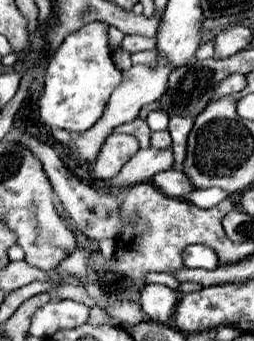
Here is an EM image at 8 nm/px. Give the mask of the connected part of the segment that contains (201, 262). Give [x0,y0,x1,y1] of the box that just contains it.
[183,245,219,269]

